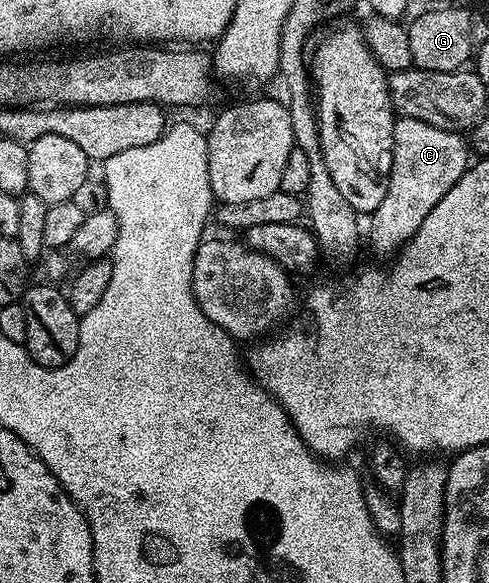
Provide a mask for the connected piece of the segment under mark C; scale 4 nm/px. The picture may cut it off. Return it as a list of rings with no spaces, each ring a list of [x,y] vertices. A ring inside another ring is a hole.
[[[398,116],[394,122],[394,157],[388,178],[388,190],[384,202],[376,206],[369,217],[368,240],[382,256],[393,257],[405,244],[413,240],[416,230],[432,214],[436,202],[460,182],[472,163],[466,149],[467,137],[461,132],[440,130],[440,126],[428,126],[416,118]]]

